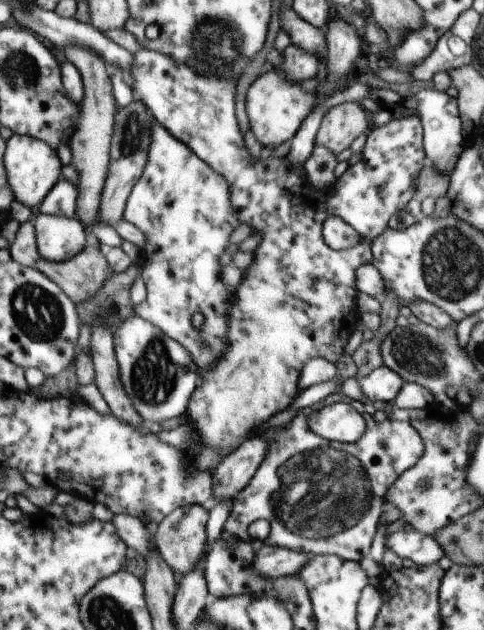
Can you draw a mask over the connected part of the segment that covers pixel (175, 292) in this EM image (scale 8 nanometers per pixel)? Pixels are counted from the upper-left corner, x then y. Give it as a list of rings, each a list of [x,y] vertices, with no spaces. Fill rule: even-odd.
[[[157,122],[150,126],[146,161],[141,176],[131,187],[122,212],[122,218],[144,234],[144,245],[139,251],[137,266],[146,288],[146,297],[132,306],[132,312],[183,345],[199,369],[213,364],[219,358],[219,350],[221,354],[227,352],[229,308],[233,302],[233,294],[227,292],[221,284],[217,258],[229,243],[229,234],[239,224],[229,197],[226,180],[221,175],[199,160],[184,144],[175,140],[163,126]],[[193,313],[204,316],[204,321],[199,326],[190,323]]]

